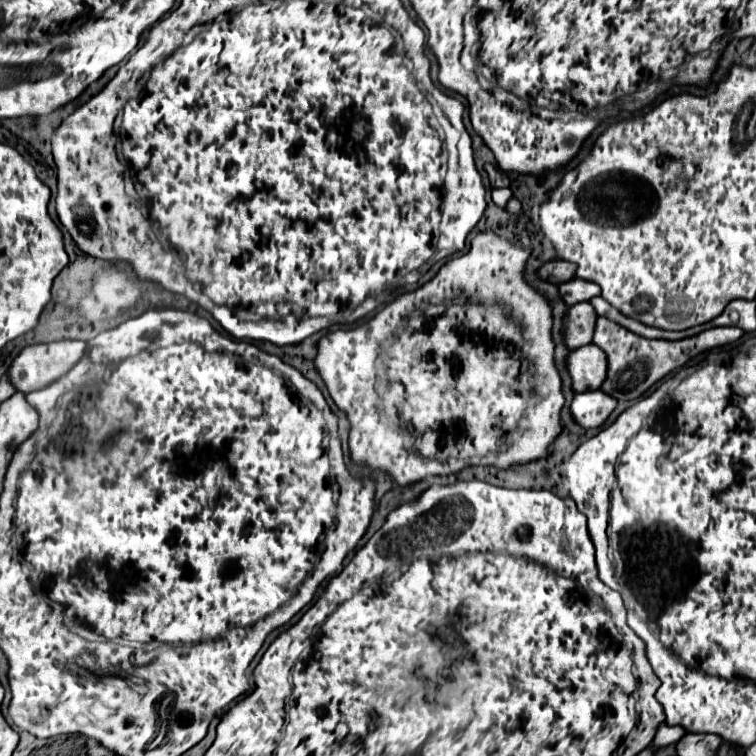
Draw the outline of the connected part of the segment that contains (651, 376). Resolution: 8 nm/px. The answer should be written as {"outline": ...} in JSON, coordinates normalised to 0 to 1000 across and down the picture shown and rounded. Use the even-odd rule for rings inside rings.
{"outline":[[[792,419],[784,454],[790,459],[795,459],[806,475],[806,499],[798,507],[795,517],[816,525],[816,530],[840,530],[858,512],[864,512],[869,504],[874,504],[880,496],[885,496],[896,485],[903,485],[909,478],[919,475],[922,470],[927,470],[943,459],[970,454],[980,443],[983,443],[983,438],[975,433],[943,433],[943,435],[933,435],[925,443],[917,443],[917,446],[909,446],[901,451],[853,448],[853,446],[845,446],[845,443],[835,440],[832,435],[816,430],[813,425],[806,425],[803,419]]]}

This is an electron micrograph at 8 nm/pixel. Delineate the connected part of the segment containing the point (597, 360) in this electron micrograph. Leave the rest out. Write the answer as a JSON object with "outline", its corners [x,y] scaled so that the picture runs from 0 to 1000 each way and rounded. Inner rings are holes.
{"outline":[[[784,454],[755,464],[750,483],[758,501],[758,515],[763,520],[787,517],[795,512],[795,504],[800,504],[803,493],[800,467],[795,467],[795,462],[790,462]]]}

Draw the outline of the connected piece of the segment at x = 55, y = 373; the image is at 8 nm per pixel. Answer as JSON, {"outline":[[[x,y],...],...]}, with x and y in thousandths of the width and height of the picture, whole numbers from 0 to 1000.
{"outline":[[[83,448],[83,451],[70,451],[65,456],[38,456],[33,459],[22,475],[15,480],[12,485],[12,496],[22,512],[22,517],[30,517],[30,520],[41,520],[41,517],[49,517],[49,515],[57,515],[62,512],[65,507],[75,504],[78,499],[83,499],[112,467],[112,459],[115,454],[112,451],[102,451],[102,448]]]}

